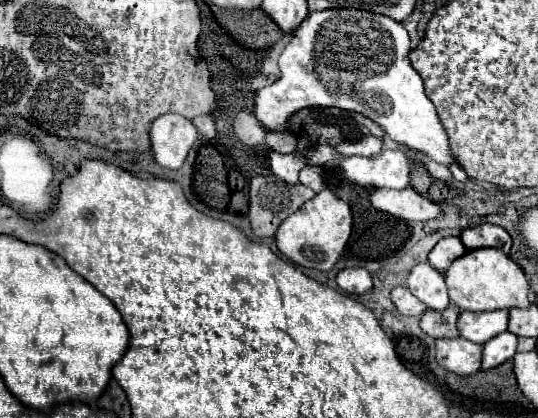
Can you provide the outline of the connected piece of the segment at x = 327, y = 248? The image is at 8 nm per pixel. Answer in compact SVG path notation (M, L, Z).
M324 189L314 199L304 203L296 213L292 213L286 221L280 223L276 231L276 245L282 255L286 255L292 263L300 267L330 271L334 263L340 259L350 233L352 233L352 211L348 203L338 199L330 189Z

